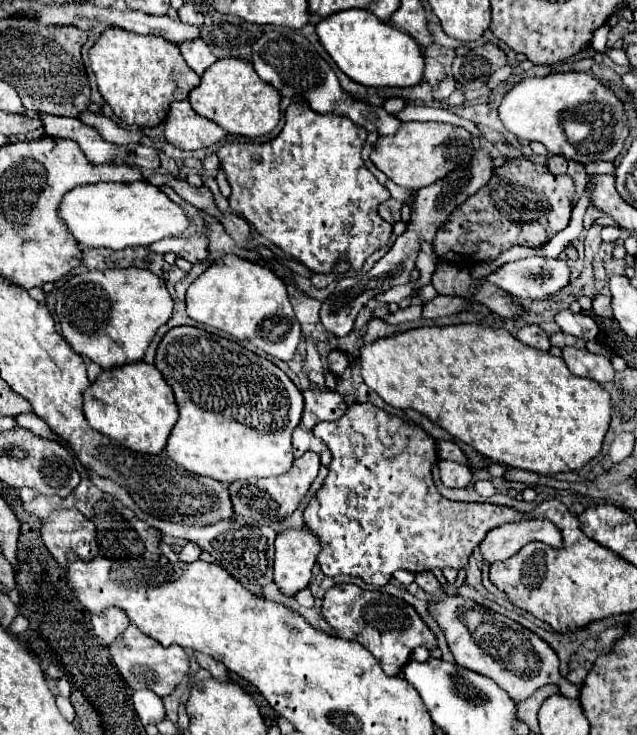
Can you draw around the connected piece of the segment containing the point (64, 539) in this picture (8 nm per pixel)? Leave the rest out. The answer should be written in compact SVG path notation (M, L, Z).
M54 510L50 514L50 518L44 522L42 526L42 540L46 544L46 548L50 550L50 554L56 558L56 562L66 568L66 550L74 550L74 554L78 554L80 558L96 558L98 554L98 544L96 544L96 526L92 520L88 520L80 510Z

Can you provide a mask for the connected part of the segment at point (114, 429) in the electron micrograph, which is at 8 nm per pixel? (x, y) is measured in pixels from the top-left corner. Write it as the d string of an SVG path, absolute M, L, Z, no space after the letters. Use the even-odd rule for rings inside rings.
M148 362L102 370L98 380L90 386L90 390L86 390L84 414L94 430L140 454L160 454L166 448L166 440L174 424L178 422L174 392L162 378L160 370Z

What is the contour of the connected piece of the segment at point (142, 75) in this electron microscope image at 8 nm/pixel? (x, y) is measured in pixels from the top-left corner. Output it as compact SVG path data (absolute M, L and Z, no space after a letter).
M106 28L98 42L90 50L90 64L98 80L100 94L106 104L112 106L114 114L128 126L140 126L140 128L154 128L164 122L166 114L170 112L170 104L176 100L186 100L190 90L194 90L200 84L200 76L186 66L180 50L176 44L158 38L158 36L142 36L142 34L130 34L126 30L114 30Z

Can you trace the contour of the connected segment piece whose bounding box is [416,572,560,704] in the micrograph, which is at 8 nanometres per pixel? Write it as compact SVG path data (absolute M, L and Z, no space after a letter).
M432 572L418 574L416 584L434 596L428 600L428 608L432 618L442 628L456 664L494 678L494 682L498 682L498 686L504 686L510 698L514 698L518 704L540 686L556 684L560 680L556 652L534 632L502 614L480 606L472 598L446 594Z

